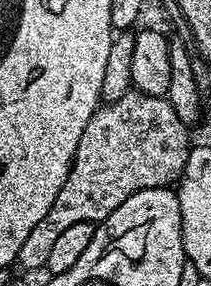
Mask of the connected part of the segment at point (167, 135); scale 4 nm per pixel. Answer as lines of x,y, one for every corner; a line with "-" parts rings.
131,90
111,104
103,103
88,126
84,126
68,178
60,194
56,194
52,210
40,218
36,230
32,230
24,246
20,246
17,263
26,268
45,269
52,242
56,242
68,226
106,220
116,206
128,202
128,198
140,190
170,188
188,162
192,147
190,132
166,98

